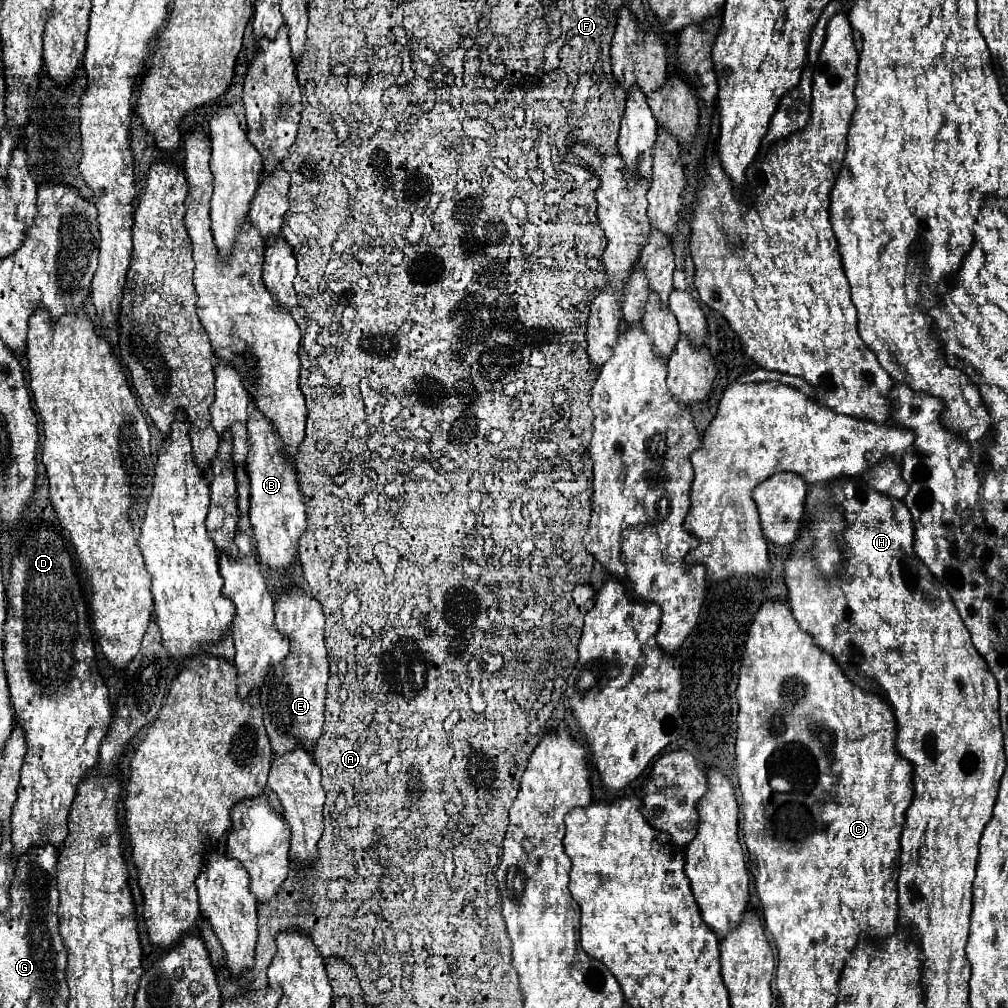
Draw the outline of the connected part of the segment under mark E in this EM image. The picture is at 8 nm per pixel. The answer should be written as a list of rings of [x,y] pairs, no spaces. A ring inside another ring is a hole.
[[[289,587],[277,595],[275,601],[275,625],[289,639],[289,655],[275,665],[273,675],[267,673],[261,689],[261,707],[265,711],[265,729],[273,747],[273,753],[285,753],[295,749],[297,743],[311,749],[319,739],[323,727],[325,693],[329,679],[329,661],[323,639],[325,615],[317,599],[307,595],[301,587]]]

